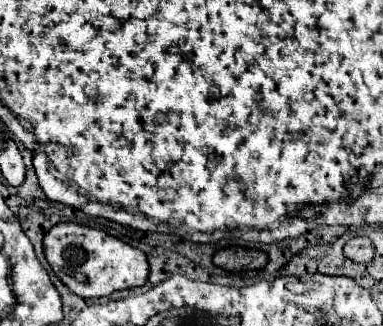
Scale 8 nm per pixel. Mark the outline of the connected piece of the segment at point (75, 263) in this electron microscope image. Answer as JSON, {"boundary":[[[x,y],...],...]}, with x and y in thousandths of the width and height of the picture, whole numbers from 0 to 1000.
{"boundary":[[[151,684],[115,721],[115,776],[146,850],[209,911],[272,911],[313,887],[376,874],[386,801],[366,764],[240,696],[204,684]]]}

